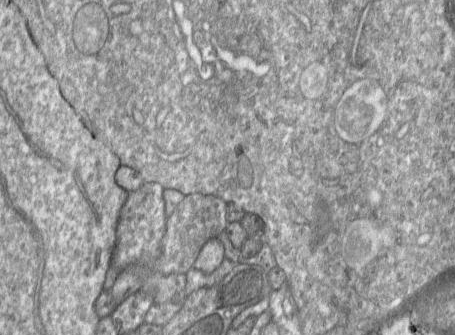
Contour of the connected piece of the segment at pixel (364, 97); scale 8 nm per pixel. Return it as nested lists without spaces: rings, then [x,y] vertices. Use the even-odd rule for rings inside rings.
[[[359,79],[343,93],[334,108],[334,127],[348,143],[360,143],[375,134],[387,115],[387,96],[381,85],[372,79]]]

